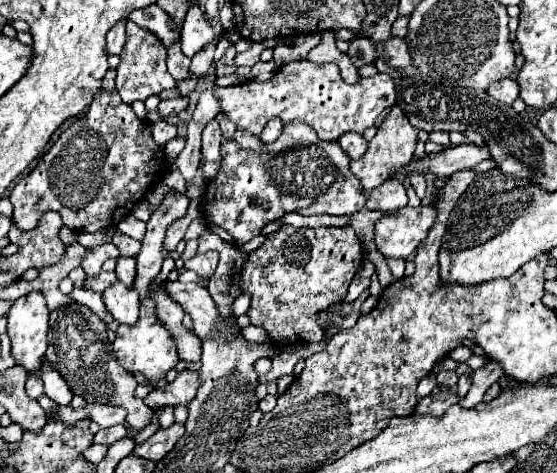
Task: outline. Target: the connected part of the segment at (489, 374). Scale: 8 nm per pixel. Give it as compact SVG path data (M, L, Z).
M488 361L482 369L474 371L472 387L470 387L470 391L466 393L466 397L460 399L460 407L470 409L470 407L476 407L478 403L482 403L482 397L484 397L484 393L488 391L488 387L490 387L492 383L496 383L502 375L504 375L504 369L502 369L500 363L496 363L496 361Z

